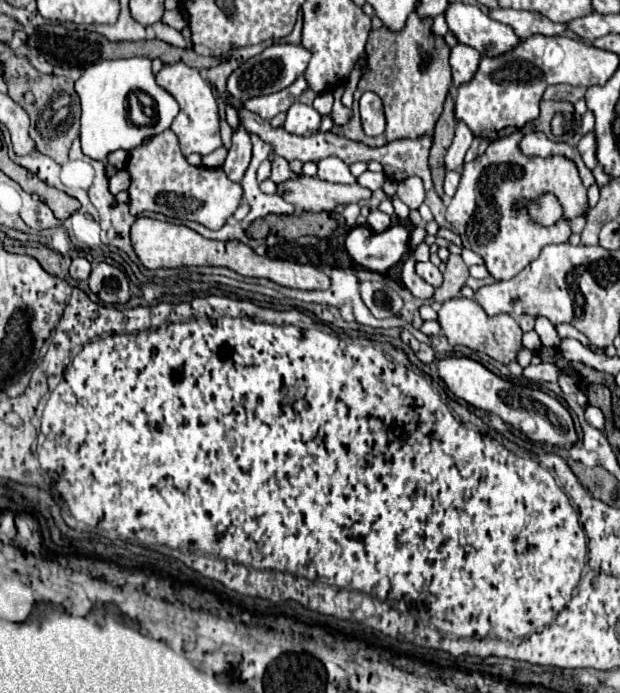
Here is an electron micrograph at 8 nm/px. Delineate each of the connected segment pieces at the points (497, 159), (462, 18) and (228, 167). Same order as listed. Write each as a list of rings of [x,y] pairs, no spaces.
[[[514,132],[508,138],[490,142],[482,156],[468,162],[464,166],[460,186],[446,210],[446,220],[458,230],[464,248],[480,254],[486,260],[488,272],[496,280],[510,280],[536,260],[546,244],[568,242],[572,234],[568,230],[568,222],[556,222],[556,226],[550,228],[532,226],[532,222],[528,222],[528,214],[516,214],[516,210],[512,210],[512,202],[516,202],[516,198],[536,198],[536,194],[548,190],[560,198],[564,218],[576,218],[588,210],[586,188],[576,164],[564,156],[524,156],[518,148],[522,136],[522,132]]]
[[[448,2],[444,16],[448,30],[458,38],[458,42],[476,48],[482,56],[484,52],[488,56],[504,54],[512,50],[516,42],[520,42],[520,38],[516,38],[510,26],[492,20],[478,6],[464,2]]]
[[[240,126],[240,130],[234,132],[232,136],[232,148],[228,152],[228,158],[222,166],[222,170],[226,172],[226,176],[232,182],[240,182],[244,178],[244,172],[250,164],[250,156],[252,156],[252,144],[250,144],[250,136],[248,132]]]

